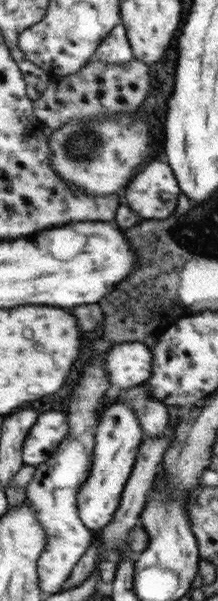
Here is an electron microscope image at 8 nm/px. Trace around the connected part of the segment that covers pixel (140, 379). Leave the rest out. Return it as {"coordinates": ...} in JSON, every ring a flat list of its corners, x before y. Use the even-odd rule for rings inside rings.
{"coordinates":[[144,342,117,343,106,356,106,368,111,384,109,402,117,400,123,389,149,381,154,362,153,350]]}

